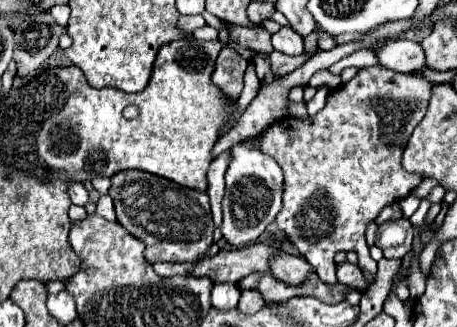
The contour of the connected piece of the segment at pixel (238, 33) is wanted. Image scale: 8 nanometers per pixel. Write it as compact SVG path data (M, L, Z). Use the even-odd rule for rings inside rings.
M232 26L232 40L236 40L244 48L250 48L252 52L264 52L264 54L274 52L274 46L270 44L270 34L260 26L254 28Z

